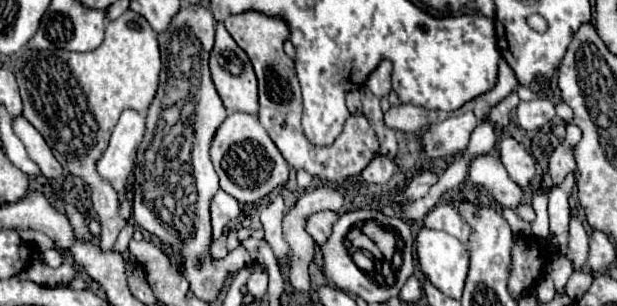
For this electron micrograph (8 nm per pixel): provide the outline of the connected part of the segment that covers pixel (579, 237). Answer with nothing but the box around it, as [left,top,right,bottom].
[567,215,587,270]

